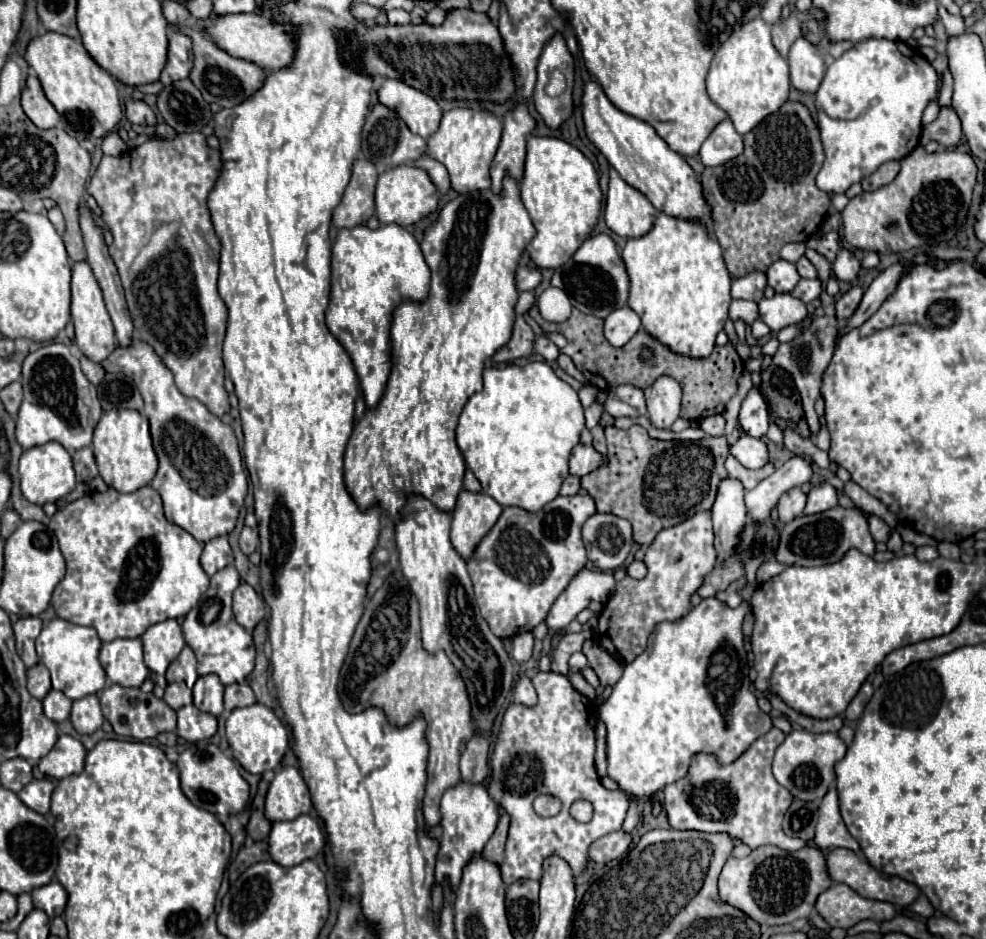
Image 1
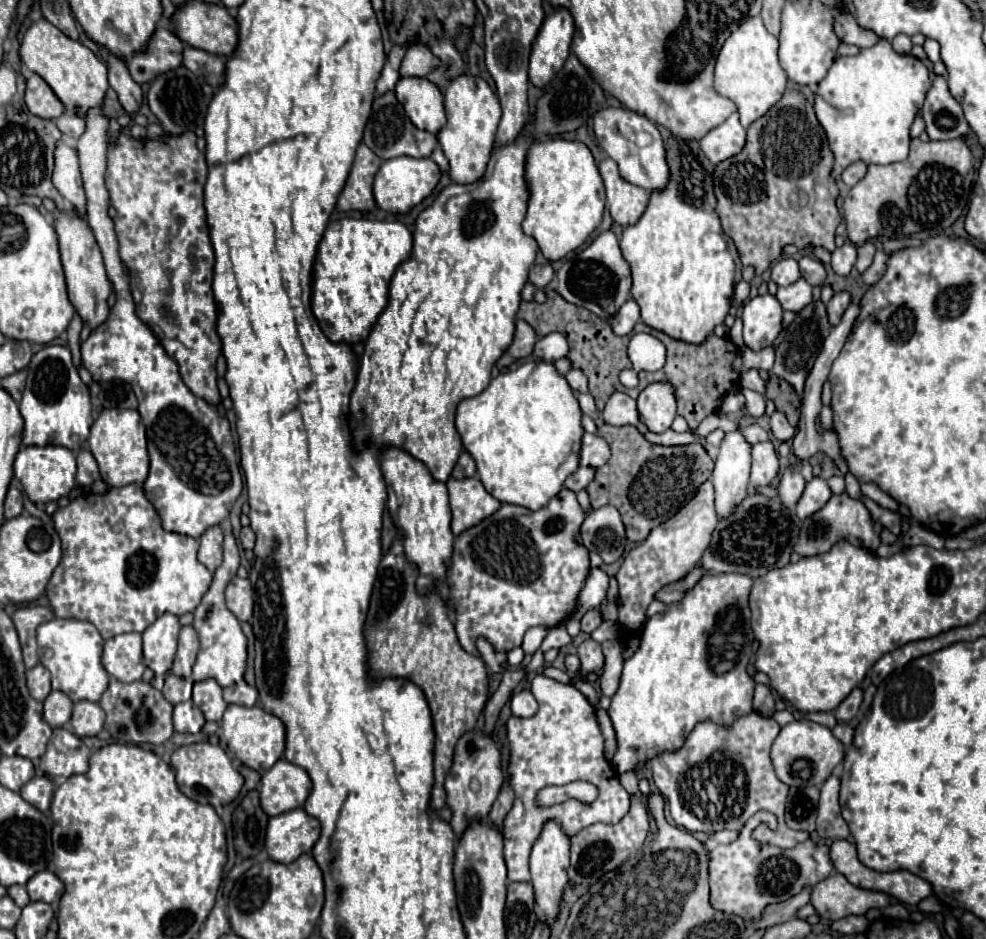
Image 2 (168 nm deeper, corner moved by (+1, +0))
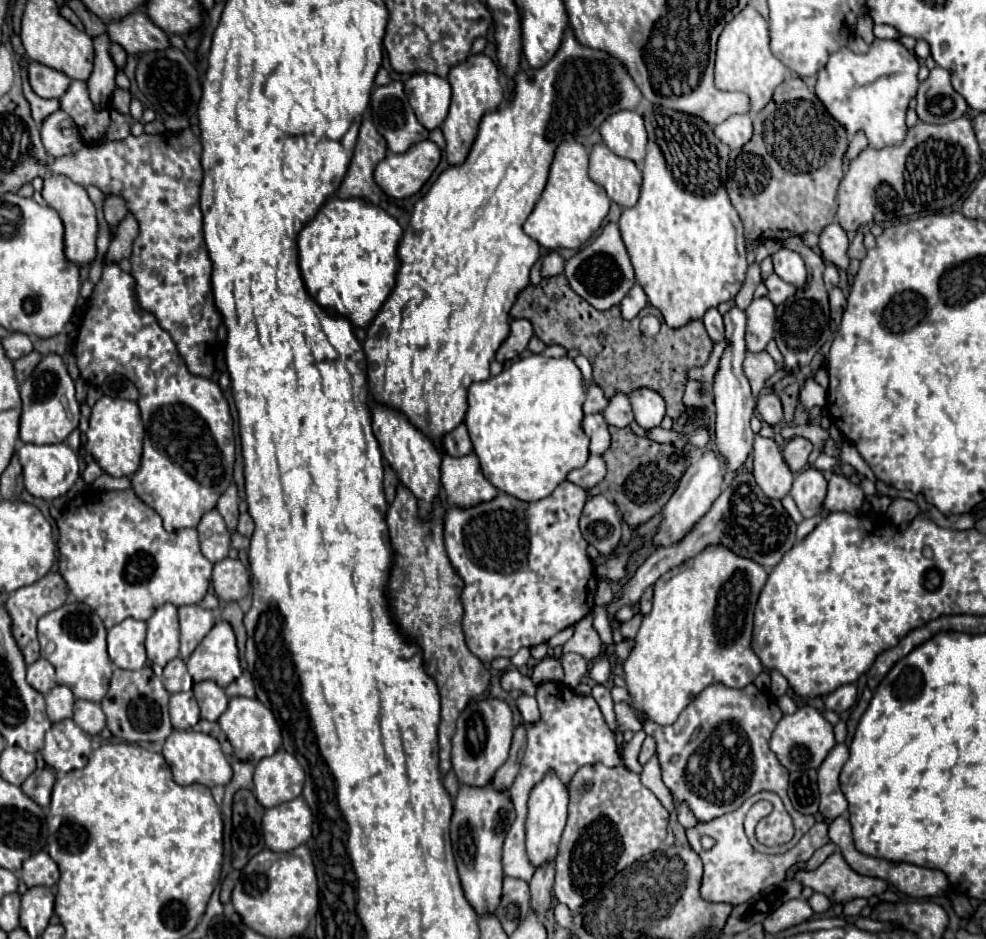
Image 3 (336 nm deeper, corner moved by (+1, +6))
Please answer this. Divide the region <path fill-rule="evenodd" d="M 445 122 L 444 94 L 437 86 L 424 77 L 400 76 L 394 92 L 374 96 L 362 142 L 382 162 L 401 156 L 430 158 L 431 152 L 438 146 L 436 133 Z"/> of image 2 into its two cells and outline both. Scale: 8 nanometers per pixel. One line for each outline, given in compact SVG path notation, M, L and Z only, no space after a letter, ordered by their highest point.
M400 76L394 94L417 129L436 135L445 125L444 94L433 82L424 77Z
M391 91L381 96L374 96L372 113L367 120L362 142L382 162L401 156L430 158L431 152L438 146L436 135L417 129L405 114L403 104L397 101L394 92Z

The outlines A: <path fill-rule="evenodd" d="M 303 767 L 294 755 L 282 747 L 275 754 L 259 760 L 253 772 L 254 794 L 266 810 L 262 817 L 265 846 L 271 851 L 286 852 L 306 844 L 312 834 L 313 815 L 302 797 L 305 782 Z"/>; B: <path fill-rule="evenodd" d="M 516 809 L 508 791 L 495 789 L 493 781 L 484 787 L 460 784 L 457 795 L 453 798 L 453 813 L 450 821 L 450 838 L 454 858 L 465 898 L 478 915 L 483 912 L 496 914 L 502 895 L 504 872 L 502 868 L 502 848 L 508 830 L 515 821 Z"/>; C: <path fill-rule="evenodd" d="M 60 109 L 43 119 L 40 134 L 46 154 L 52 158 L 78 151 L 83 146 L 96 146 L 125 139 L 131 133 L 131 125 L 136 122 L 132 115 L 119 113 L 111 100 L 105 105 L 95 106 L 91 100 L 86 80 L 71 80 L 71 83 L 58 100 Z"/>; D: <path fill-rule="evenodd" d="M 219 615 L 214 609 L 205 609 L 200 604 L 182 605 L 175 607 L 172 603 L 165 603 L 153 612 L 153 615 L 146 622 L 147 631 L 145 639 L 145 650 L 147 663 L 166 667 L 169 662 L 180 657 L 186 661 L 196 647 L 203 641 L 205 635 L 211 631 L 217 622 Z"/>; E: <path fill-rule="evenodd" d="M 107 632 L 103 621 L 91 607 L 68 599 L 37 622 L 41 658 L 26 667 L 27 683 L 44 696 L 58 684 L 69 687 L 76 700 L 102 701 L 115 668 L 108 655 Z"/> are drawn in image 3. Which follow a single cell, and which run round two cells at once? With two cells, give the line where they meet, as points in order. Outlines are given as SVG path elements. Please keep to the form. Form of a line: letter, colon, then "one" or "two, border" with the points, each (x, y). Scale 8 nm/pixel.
A: two, border (301, 796), (296, 796), (266, 808)
B: one
C: two, border (60, 109), (64, 110), (72, 118), (79, 138), (84, 145)
D: two, border (178, 608), (179, 632), (179, 656)
E: two, border (41, 657), (54, 669), (55, 681), (57, 683)

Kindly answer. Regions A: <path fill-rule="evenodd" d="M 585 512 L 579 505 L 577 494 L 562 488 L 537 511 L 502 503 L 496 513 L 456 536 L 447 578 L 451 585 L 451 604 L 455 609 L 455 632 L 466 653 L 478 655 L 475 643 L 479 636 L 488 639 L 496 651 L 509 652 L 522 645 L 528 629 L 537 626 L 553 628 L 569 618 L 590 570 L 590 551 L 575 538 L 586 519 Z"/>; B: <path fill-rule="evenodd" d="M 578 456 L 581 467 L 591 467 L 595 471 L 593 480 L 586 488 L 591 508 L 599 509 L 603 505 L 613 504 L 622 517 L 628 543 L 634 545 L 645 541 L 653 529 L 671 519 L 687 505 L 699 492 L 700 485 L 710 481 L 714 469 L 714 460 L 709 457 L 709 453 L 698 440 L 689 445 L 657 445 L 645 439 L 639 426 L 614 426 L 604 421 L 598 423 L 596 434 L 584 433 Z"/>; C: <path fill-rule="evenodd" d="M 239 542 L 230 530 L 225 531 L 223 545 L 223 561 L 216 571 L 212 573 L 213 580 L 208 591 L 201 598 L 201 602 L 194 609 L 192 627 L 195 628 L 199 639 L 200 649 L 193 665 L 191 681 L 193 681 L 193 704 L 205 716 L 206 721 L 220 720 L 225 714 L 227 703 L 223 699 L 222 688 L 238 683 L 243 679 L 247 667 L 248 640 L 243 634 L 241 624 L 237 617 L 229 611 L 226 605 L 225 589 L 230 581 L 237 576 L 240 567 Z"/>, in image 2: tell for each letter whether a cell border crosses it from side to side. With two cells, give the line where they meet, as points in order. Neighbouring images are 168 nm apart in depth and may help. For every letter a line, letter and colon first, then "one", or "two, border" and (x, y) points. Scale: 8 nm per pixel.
A: one
B: two, border (596, 433), (608, 446), (610, 456), (601, 466), (594, 470)
C: two, border (193, 682), (205, 678), (213, 678), (222, 687)

